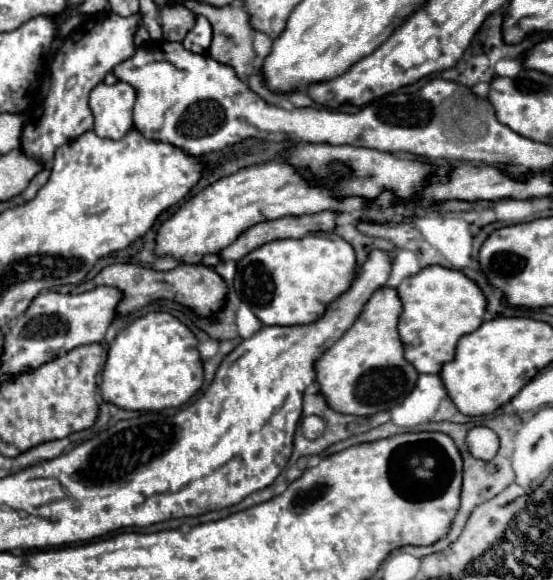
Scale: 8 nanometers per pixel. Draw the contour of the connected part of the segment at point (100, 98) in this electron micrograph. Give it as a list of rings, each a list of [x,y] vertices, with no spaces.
[[[128,83],[106,85],[92,89],[88,105],[94,115],[94,133],[106,139],[120,139],[132,129],[132,107],[136,91]]]

